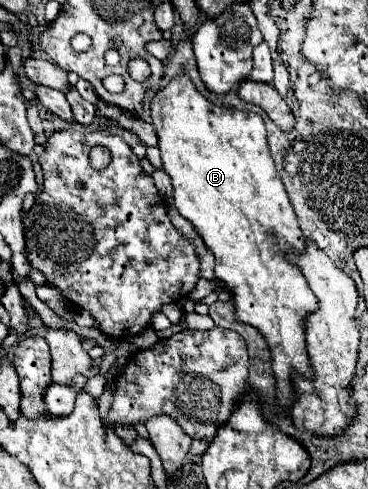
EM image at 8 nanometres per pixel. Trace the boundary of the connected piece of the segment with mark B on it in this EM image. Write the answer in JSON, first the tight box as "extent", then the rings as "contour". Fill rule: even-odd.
{"extent":[150,72,318,408],"contour":[[[186,72],[174,76],[168,86],[156,92],[150,116],[154,130],[158,134],[158,148],[162,154],[162,168],[172,180],[174,188],[174,202],[178,212],[188,218],[198,234],[204,238],[204,244],[212,250],[216,258],[214,276],[234,292],[234,306],[236,306],[236,318],[240,322],[246,322],[254,328],[258,328],[264,338],[270,344],[272,350],[272,368],[276,376],[278,386],[278,406],[288,408],[294,400],[294,390],[290,384],[290,372],[296,370],[304,376],[312,376],[310,372],[310,360],[306,354],[306,342],[304,342],[304,316],[308,312],[314,312],[318,308],[314,292],[310,292],[310,286],[306,284],[306,278],[302,272],[284,260],[286,248],[302,248],[304,246],[304,234],[296,222],[292,204],[286,196],[284,184],[278,178],[278,172],[274,168],[268,142],[266,142],[266,128],[256,112],[246,112],[238,108],[226,108],[210,102],[204,98],[190,76]],[[268,234],[276,234],[274,240],[268,238]]]}

